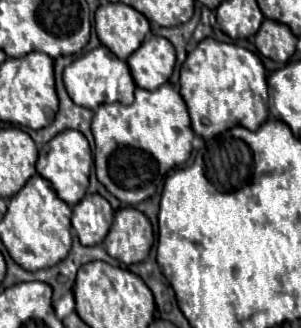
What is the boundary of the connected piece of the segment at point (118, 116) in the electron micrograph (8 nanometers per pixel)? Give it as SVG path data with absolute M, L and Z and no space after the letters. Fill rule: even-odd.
M166 82L158 90L142 90L136 88L136 98L132 104L102 104L92 118L92 134L96 148L94 148L94 166L96 166L96 176L98 180L106 186L110 194L114 194L120 202L124 204L138 204L146 198L150 198L156 188L164 182L166 174L174 170L176 166L184 164L190 158L192 152L192 126L190 126L190 116L188 108L180 96L178 89Z

